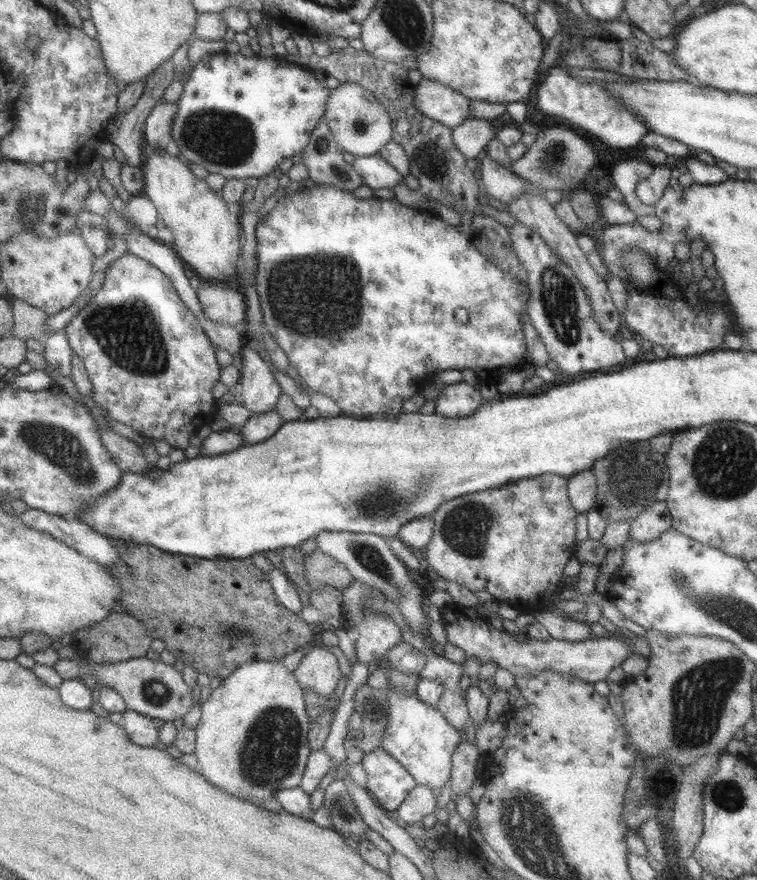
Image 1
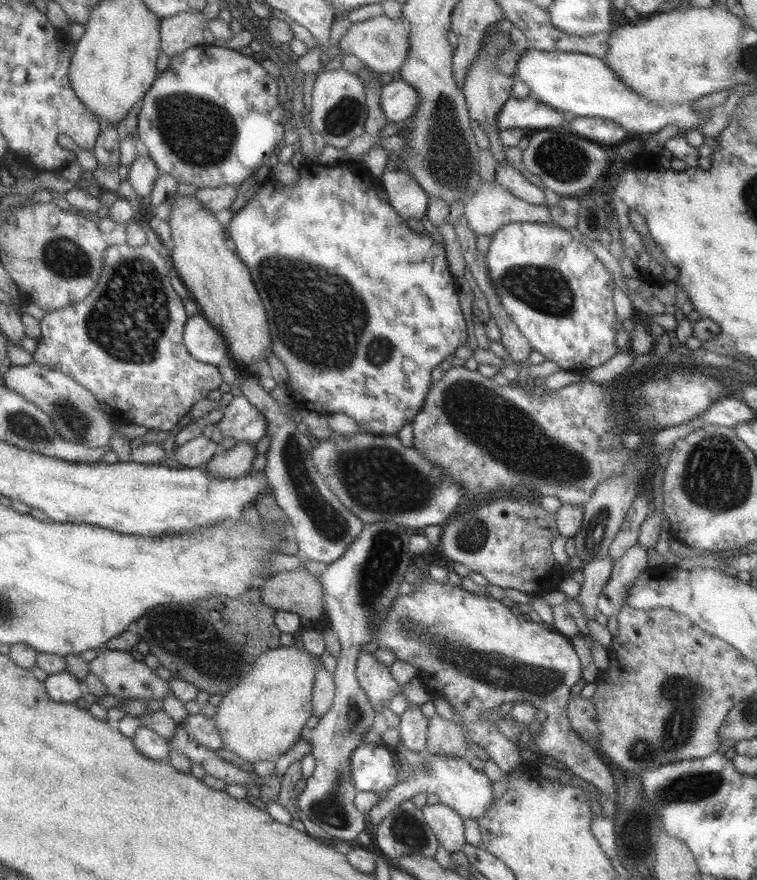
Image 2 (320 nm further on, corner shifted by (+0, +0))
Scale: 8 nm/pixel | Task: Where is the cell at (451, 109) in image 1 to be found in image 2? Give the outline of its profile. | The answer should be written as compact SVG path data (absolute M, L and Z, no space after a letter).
M401 79L381 85L379 89L380 107L387 123L400 123L416 109L417 93Z

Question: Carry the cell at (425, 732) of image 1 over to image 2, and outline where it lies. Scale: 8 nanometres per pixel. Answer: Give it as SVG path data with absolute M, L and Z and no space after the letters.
M430 754L427 757L429 758L426 758L427 765L423 765L423 771L414 772L411 770L408 779L396 783L393 788L389 789L388 793L383 795L378 804L370 808L367 816L369 826L371 826L371 834L373 834L373 828L375 830L381 820L385 819L385 816L391 813L401 801L408 800L419 792L435 793L440 799L440 803L454 810L461 819L473 819L478 822L485 815L485 811L493 802L493 796L491 795L492 782L487 776L482 771L473 769L464 758L448 758L448 756L442 756L442 754L440 756Z

